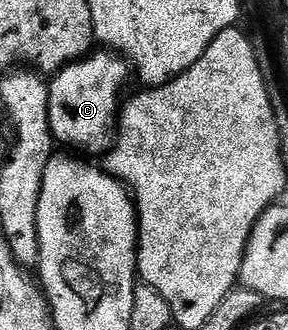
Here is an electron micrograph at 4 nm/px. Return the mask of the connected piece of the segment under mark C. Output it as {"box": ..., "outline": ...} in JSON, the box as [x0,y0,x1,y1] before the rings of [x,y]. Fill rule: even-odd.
{"box":[47,50,129,157],"outline":[[[95,50],[90,56],[83,57],[76,64],[67,65],[50,77],[47,90],[49,122],[51,135],[60,145],[68,144],[76,148],[71,150],[88,157],[102,157],[111,151],[117,135],[117,117],[124,99],[127,72],[129,76],[129,65],[122,56],[107,50]]]}

